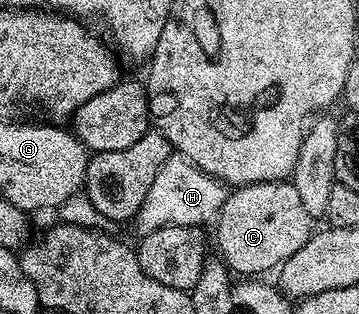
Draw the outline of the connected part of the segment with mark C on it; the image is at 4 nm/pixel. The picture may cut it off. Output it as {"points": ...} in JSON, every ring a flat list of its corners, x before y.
{"points":[[272,180,271,182,259,182,258,184,242,184,240,186,234,187,232,191,226,195,223,206,220,212,217,213,217,219,215,221,215,227,217,227,217,244,215,240,215,248,221,251,220,259,223,261,226,268,232,270,234,273,240,274,245,278,257,278,262,274,261,272,269,272,272,270,280,269,281,264,287,258,291,258,291,254,295,254,295,250,299,250,301,247,307,243,310,236,313,235,315,231,315,220,314,217,307,214,306,208,303,206,303,202,299,199,299,190,295,190,295,186,291,182,286,182,283,180]]}

